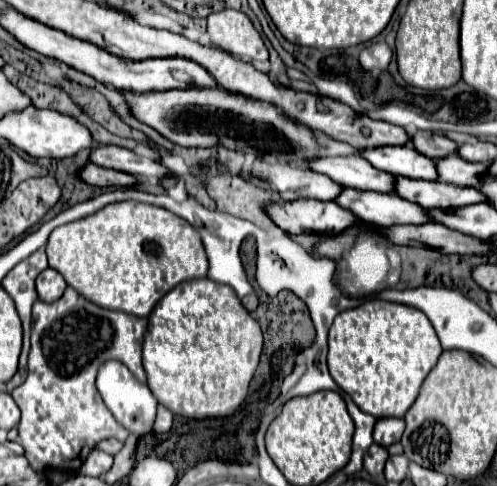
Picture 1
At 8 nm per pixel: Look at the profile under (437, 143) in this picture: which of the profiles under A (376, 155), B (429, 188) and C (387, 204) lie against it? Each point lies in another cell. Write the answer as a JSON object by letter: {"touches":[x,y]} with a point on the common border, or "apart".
{"A":{"touches":[420,152]},"B":"apart","C":"apart"}

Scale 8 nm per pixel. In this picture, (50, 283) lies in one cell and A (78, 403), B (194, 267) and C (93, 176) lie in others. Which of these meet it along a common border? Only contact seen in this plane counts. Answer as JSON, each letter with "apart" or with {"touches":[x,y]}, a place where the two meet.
{"A":{"touches":[53,300]},"B":{"touches":[60,274]},"C":"apart"}

